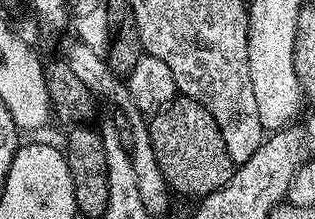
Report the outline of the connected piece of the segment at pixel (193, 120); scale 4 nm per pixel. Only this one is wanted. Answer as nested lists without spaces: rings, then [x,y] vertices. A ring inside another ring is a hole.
[[[178,96],[170,101],[166,108],[152,114],[147,124],[155,159],[159,159],[159,171],[163,171],[163,179],[174,194],[200,199],[219,191],[231,179],[235,166],[231,155],[227,155],[219,127],[211,119],[211,111],[190,97]]]

